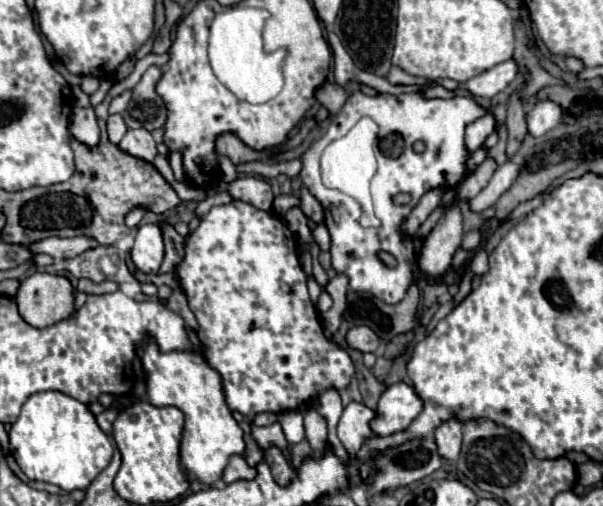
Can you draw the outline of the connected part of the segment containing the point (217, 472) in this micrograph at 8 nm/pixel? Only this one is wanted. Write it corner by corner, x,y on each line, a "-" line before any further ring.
150,341
142,355
144,369
148,373
148,401
156,407
174,405
184,413
184,435
180,443
180,463
186,475
192,475
202,485
212,485
222,479
222,471
232,455
244,455
244,431
232,417
224,401
222,379
206,363
206,359
192,351
158,351

